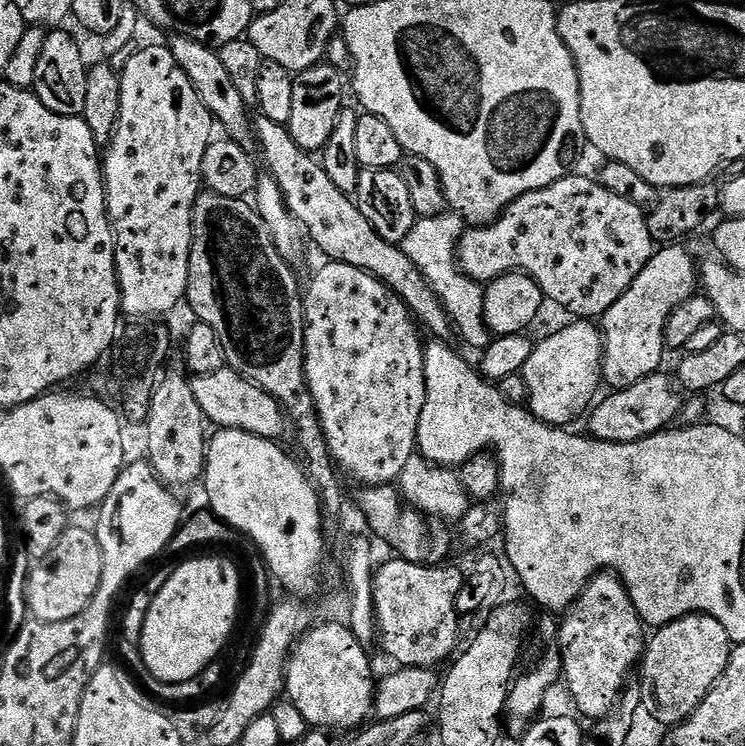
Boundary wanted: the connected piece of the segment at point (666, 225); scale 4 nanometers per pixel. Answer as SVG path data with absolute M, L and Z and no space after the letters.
M611 162L603 165L605 168L598 173L598 179L603 188L610 190L610 194L618 194L622 198L626 198L630 202L634 202L634 206L638 206L644 211L644 217L648 220L648 229L652 235L653 241L659 242L661 245L668 246L673 242L680 242L683 236L688 236L691 232L696 232L704 224L704 219L720 208L720 189L721 185L716 182L705 182L703 184L695 184L694 186L678 186L677 188L659 188L650 182L646 182L646 178L642 178L642 174L634 174L634 170L630 170L630 166L622 166Z

